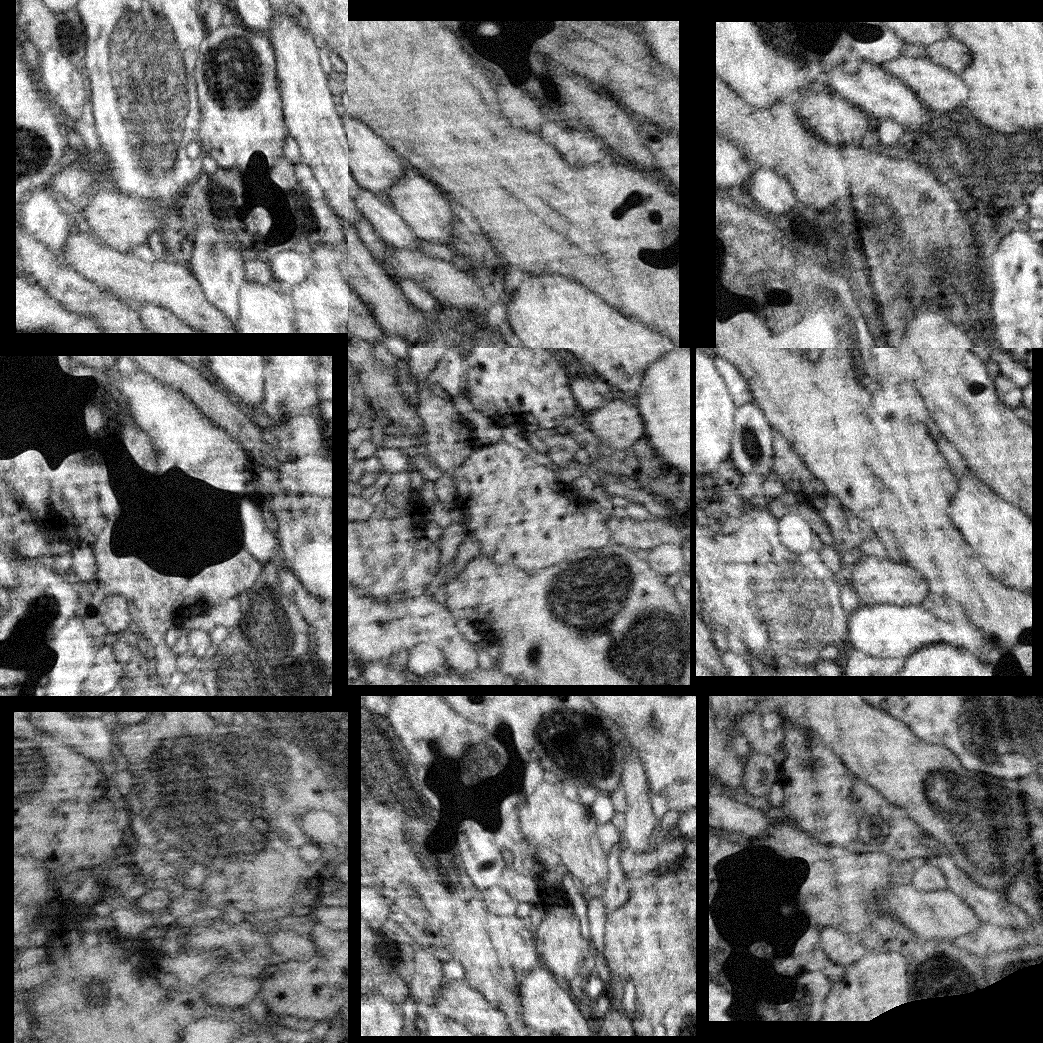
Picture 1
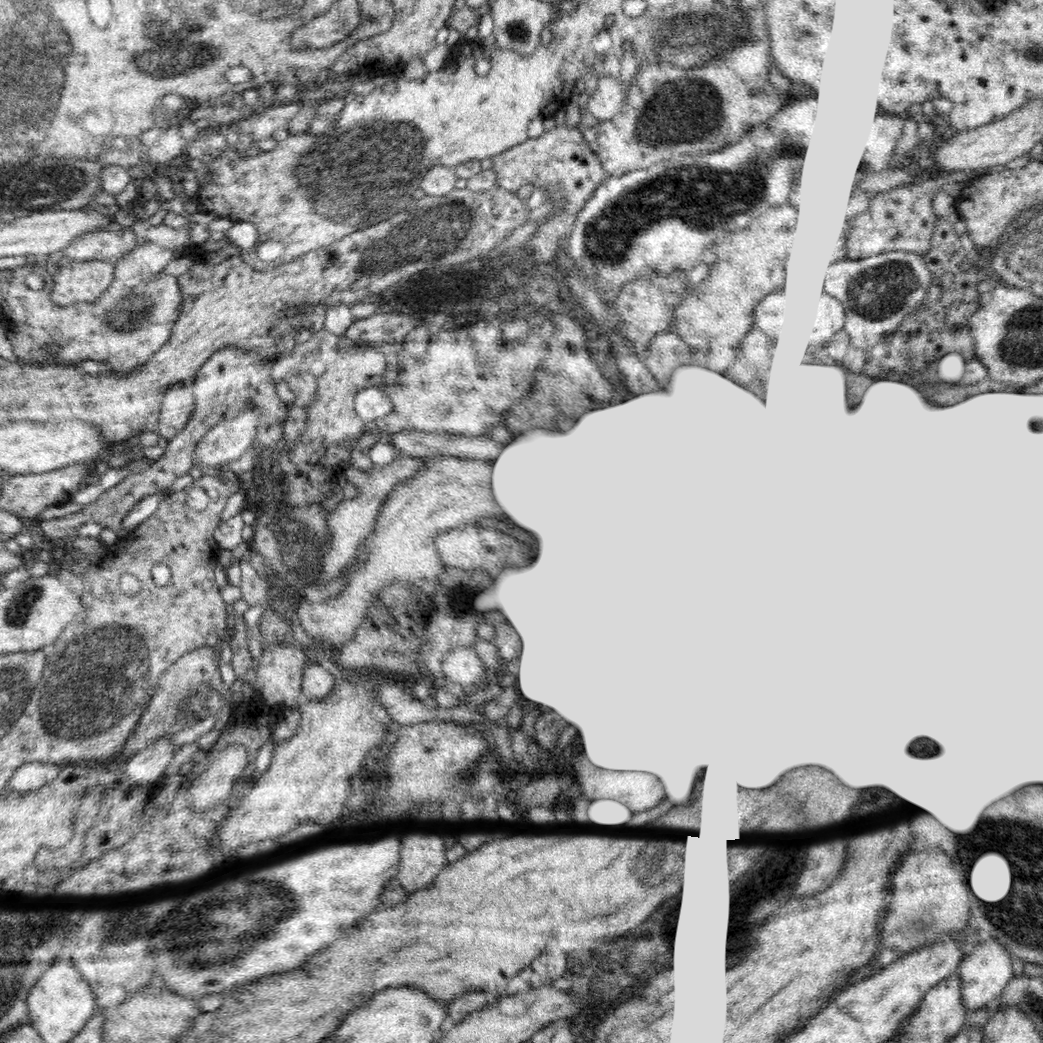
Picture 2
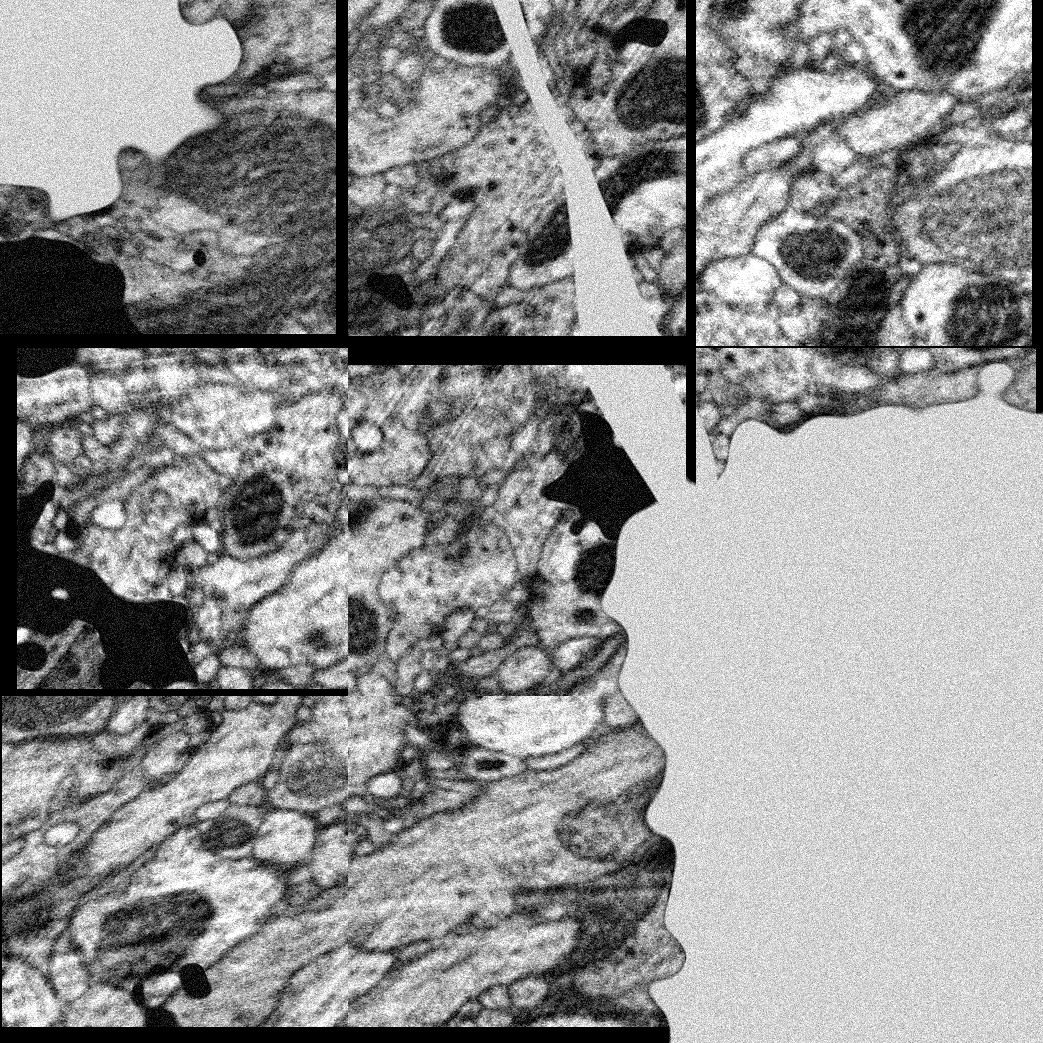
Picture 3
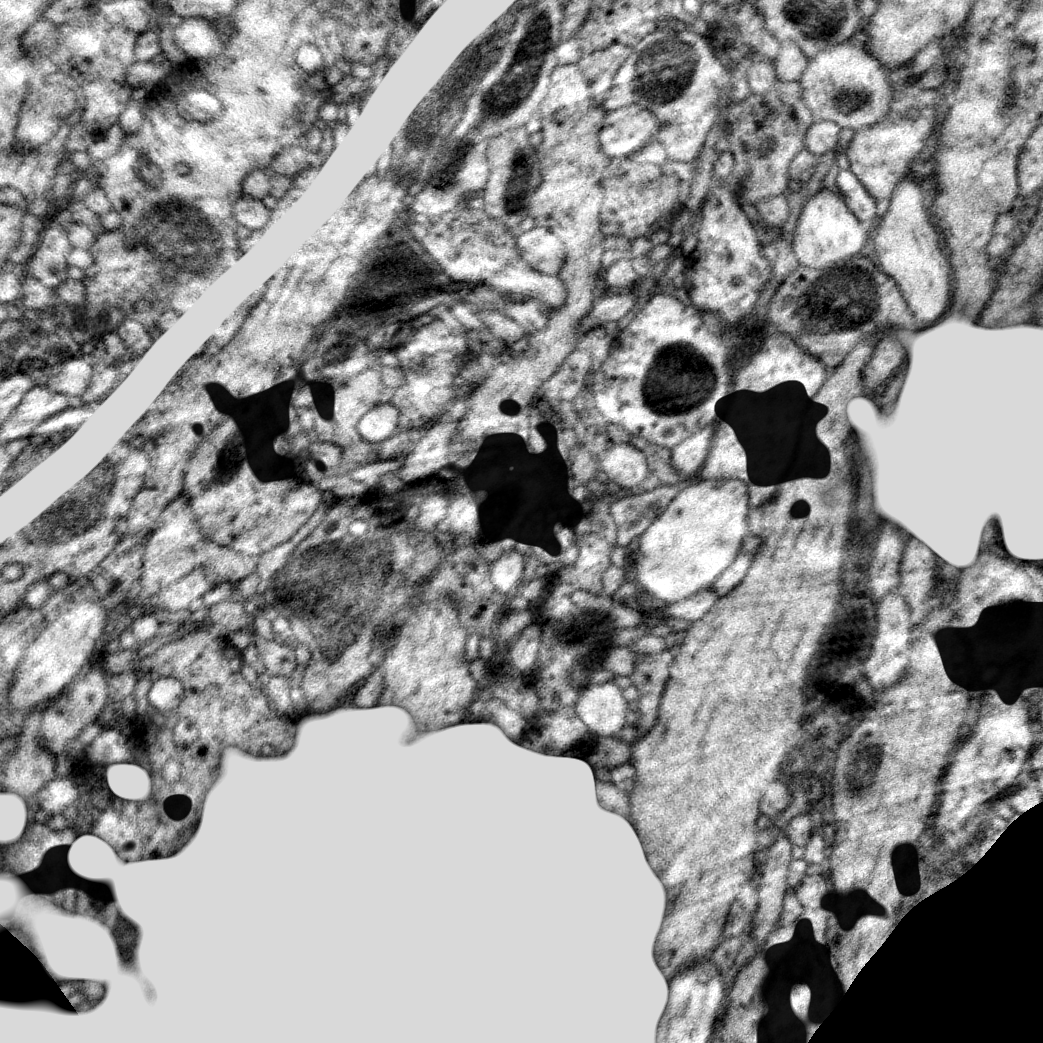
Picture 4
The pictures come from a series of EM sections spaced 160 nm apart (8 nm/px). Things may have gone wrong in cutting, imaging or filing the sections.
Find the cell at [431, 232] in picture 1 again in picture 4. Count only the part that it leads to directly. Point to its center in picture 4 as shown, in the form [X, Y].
[827, 232]

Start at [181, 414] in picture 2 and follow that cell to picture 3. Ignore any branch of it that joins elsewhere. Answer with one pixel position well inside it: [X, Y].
[109, 392]

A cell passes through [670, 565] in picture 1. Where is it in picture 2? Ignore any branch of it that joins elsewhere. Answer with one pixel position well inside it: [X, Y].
[464, 666]

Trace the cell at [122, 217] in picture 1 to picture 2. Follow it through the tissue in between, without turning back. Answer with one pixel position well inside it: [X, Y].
[1002, 141]

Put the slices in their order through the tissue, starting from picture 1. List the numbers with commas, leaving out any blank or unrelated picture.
1, 3, 2, 4

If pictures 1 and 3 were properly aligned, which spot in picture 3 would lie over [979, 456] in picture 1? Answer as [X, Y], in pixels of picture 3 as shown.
[430, 963]

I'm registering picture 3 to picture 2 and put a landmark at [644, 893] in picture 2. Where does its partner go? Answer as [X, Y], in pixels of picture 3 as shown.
[593, 854]

